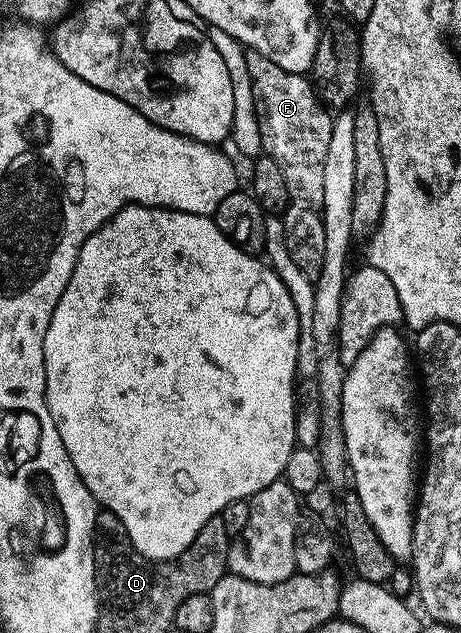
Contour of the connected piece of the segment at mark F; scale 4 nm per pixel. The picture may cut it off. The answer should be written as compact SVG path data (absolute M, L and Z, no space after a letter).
M247 49L245 55L263 151L280 166L289 197L295 203L321 203L324 196L324 160L328 157L335 115L323 106L313 81L306 74L284 72L280 64L272 64L268 56L256 50Z

